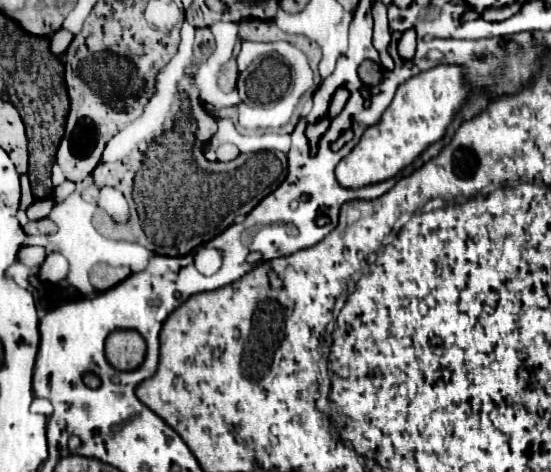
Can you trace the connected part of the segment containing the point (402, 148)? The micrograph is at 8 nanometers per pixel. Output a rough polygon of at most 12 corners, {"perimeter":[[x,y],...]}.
{"perimeter":[[460,65],[400,85],[338,163],[360,189],[396,177],[478,91]]}

